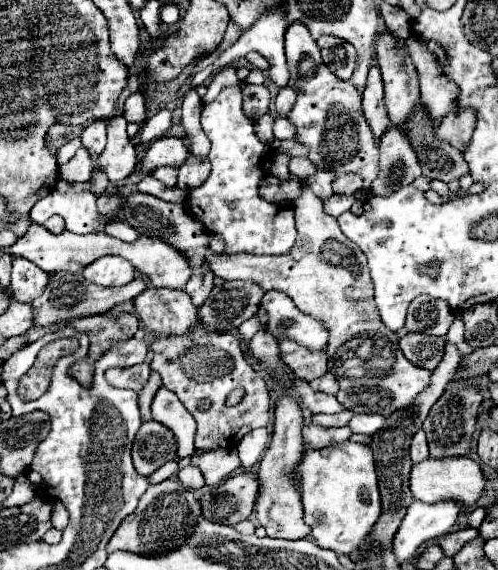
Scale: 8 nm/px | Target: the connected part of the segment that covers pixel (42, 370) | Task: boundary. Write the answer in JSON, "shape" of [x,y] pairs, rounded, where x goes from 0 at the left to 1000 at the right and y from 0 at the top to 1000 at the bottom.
{"shape":[[[131,593],[90,605],[80,614],[66,644],[40,667],[36,689],[42,700],[50,704],[78,700],[98,682],[114,630],[151,618],[157,609],[159,600],[151,593]]]}

